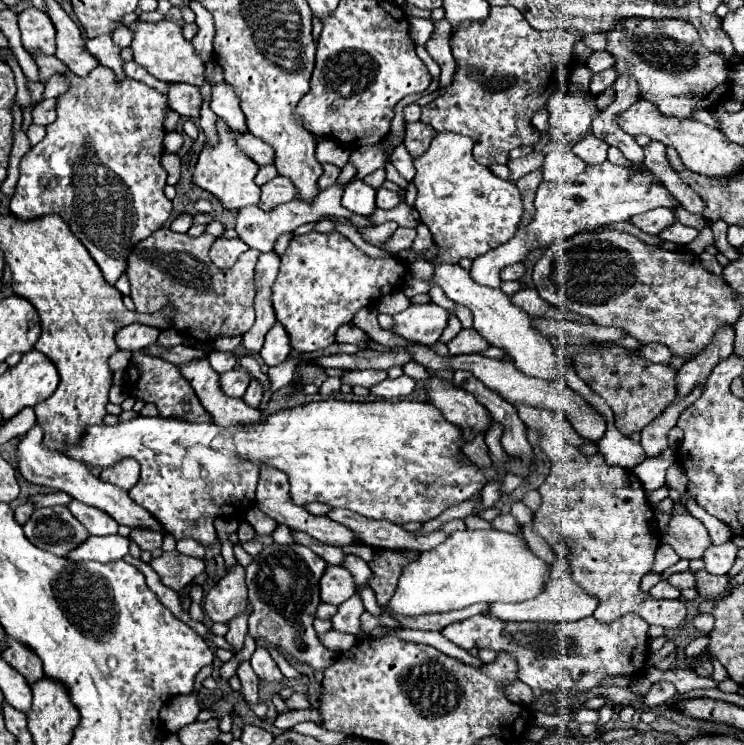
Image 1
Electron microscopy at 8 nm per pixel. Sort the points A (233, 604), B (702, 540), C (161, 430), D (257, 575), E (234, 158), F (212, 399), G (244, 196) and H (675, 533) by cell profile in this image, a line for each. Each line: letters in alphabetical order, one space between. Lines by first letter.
A
B H
C
D
E G
F

